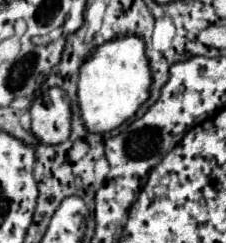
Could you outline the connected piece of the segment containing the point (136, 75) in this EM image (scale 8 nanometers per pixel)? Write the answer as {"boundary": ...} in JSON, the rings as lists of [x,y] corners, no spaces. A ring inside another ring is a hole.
{"boundary":[[[119,37],[97,47],[93,57],[85,61],[79,75],[79,109],[83,125],[89,133],[109,133],[123,121],[133,117],[149,97],[151,69],[145,57],[145,43],[135,37]]]}

